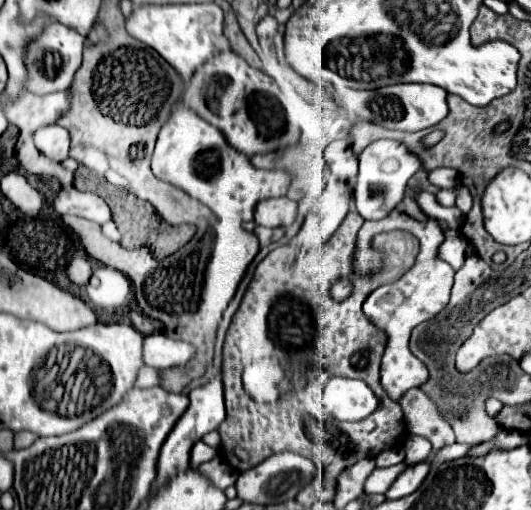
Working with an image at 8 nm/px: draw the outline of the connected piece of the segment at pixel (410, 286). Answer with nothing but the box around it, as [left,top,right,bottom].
[361,189,455,401]

